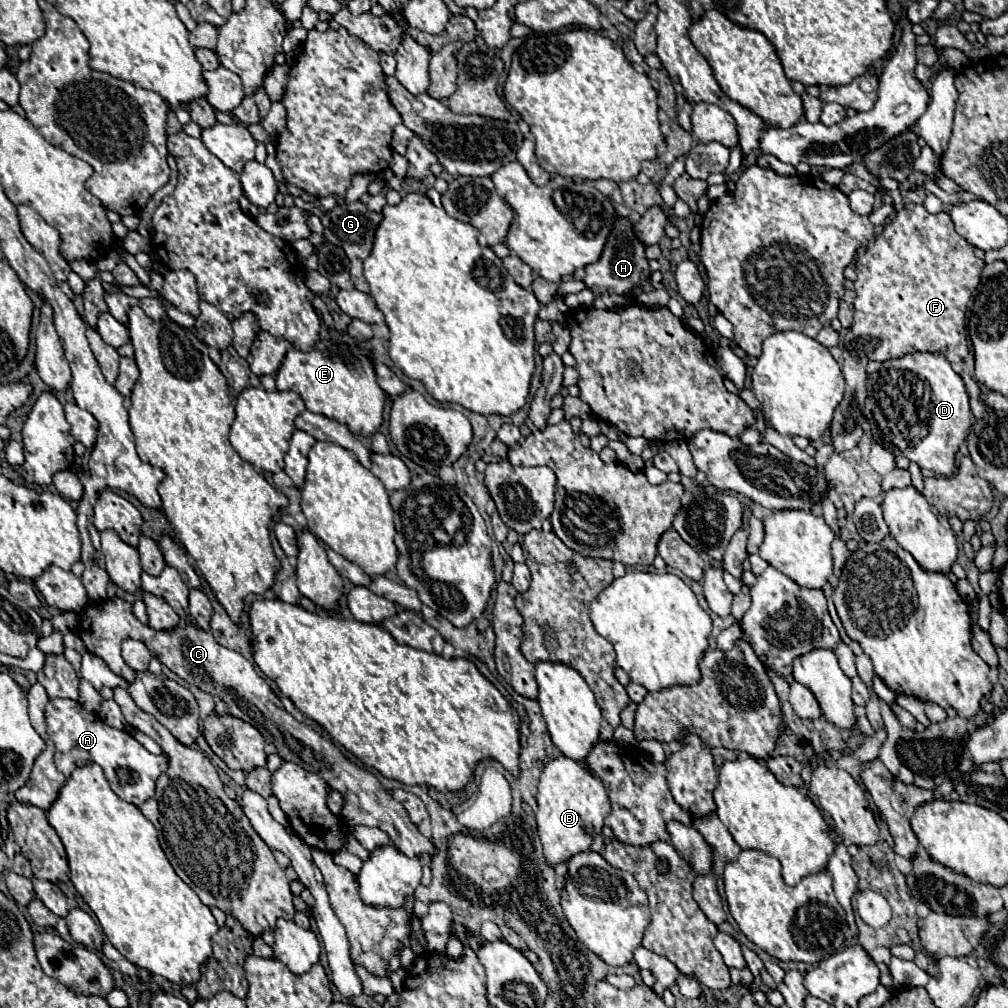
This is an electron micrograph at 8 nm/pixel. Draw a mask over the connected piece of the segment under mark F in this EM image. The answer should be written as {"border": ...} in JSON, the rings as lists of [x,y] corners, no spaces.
{"border":[[[906,204],[896,218],[884,228],[884,232],[868,244],[864,254],[856,258],[856,300],[854,300],[854,324],[844,336],[844,364],[842,374],[846,378],[846,394],[834,410],[830,426],[832,444],[836,452],[854,448],[862,438],[862,426],[856,420],[862,416],[860,408],[866,400],[866,364],[870,360],[892,360],[912,352],[938,352],[948,362],[962,362],[968,356],[966,340],[966,302],[980,284],[984,260],[974,256],[974,248],[954,230],[952,218],[946,212],[930,214],[922,204]]]}

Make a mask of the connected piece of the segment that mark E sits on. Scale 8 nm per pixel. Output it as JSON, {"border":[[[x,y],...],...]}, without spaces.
{"border":[[[318,340],[316,346],[310,352],[300,352],[296,348],[288,350],[284,356],[284,362],[280,364],[278,372],[276,372],[276,384],[278,390],[292,390],[296,392],[306,408],[310,412],[322,414],[330,420],[336,420],[340,424],[346,424],[348,430],[356,436],[372,436],[380,424],[382,424],[382,412],[384,412],[384,390],[376,384],[376,376],[374,376],[374,368],[372,368],[372,358],[370,354],[356,346],[348,346],[344,342],[334,342],[334,340]]]}

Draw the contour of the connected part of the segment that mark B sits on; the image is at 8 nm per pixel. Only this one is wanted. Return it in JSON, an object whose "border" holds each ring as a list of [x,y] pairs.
{"border":[[[566,756],[554,758],[544,766],[536,802],[538,836],[544,848],[546,864],[552,868],[560,862],[570,860],[574,854],[588,850],[596,834],[602,830],[604,818],[610,812],[610,800],[604,784],[600,784],[600,780],[596,780],[586,768],[582,768],[580,762],[570,760]]]}

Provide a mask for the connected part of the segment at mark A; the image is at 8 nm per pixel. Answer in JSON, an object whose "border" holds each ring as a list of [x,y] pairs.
{"border":[[[50,700],[44,708],[44,718],[48,726],[48,734],[56,744],[56,768],[68,778],[74,768],[96,762],[110,782],[110,788],[126,802],[134,806],[142,806],[148,798],[154,796],[156,780],[168,768],[168,760],[160,754],[150,754],[138,740],[134,740],[128,732],[108,726],[100,716],[86,712],[74,700]]]}

